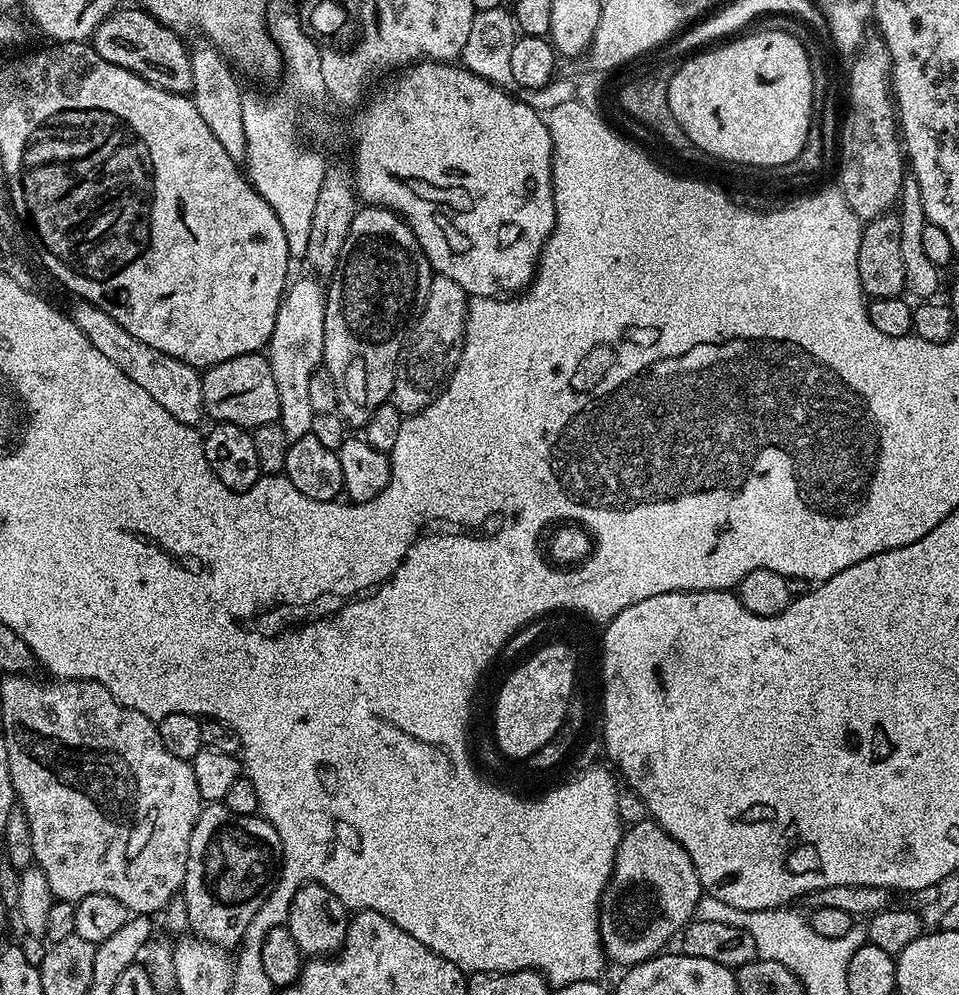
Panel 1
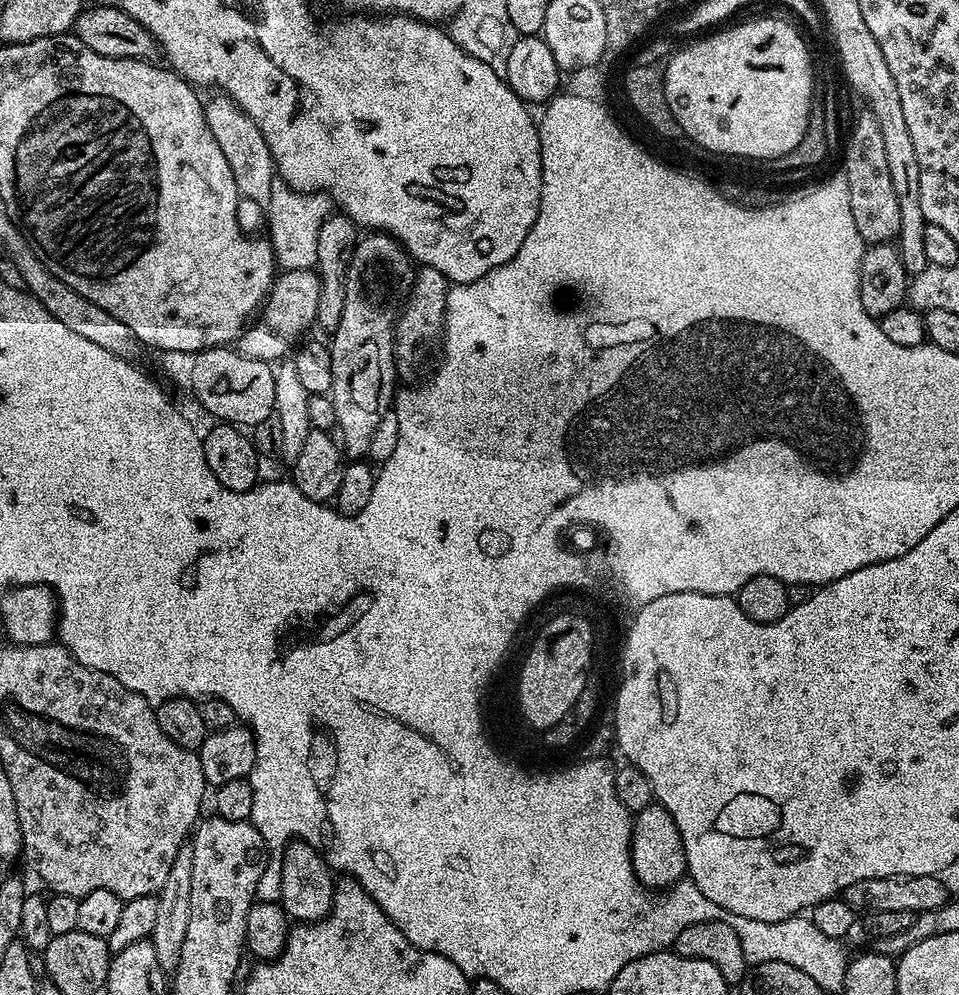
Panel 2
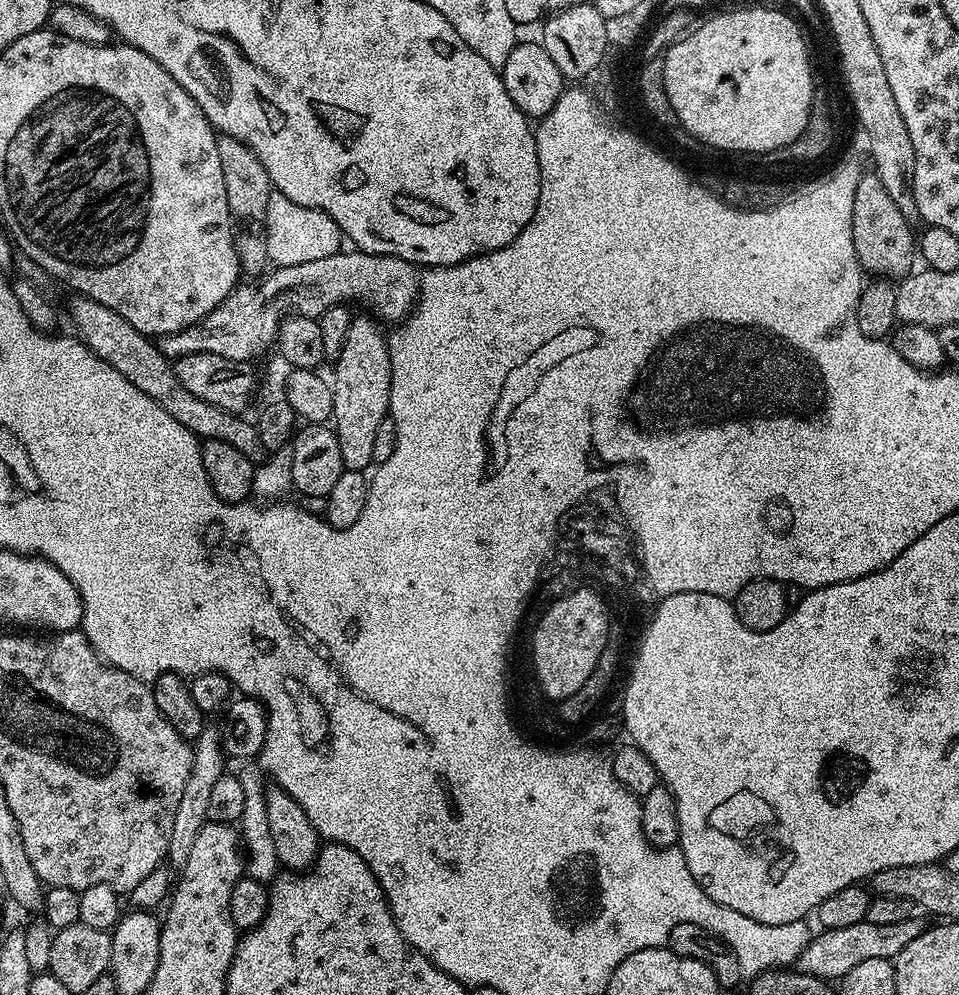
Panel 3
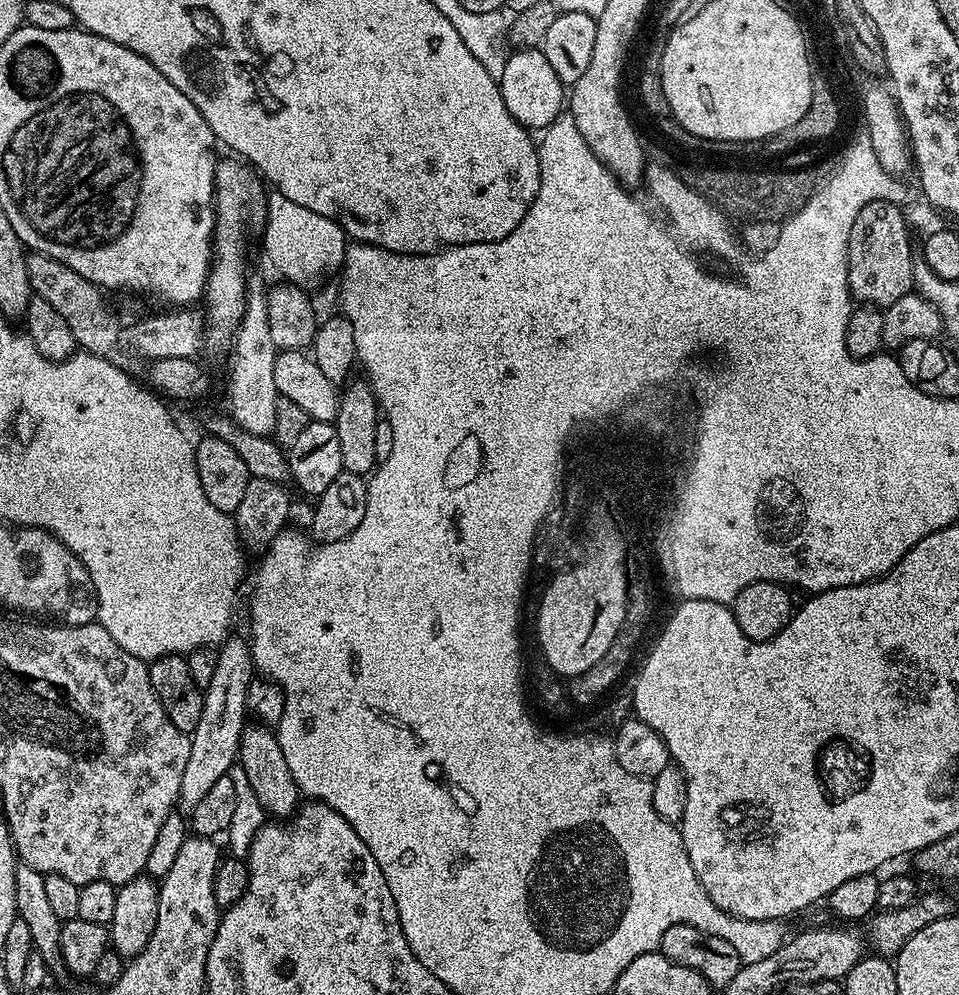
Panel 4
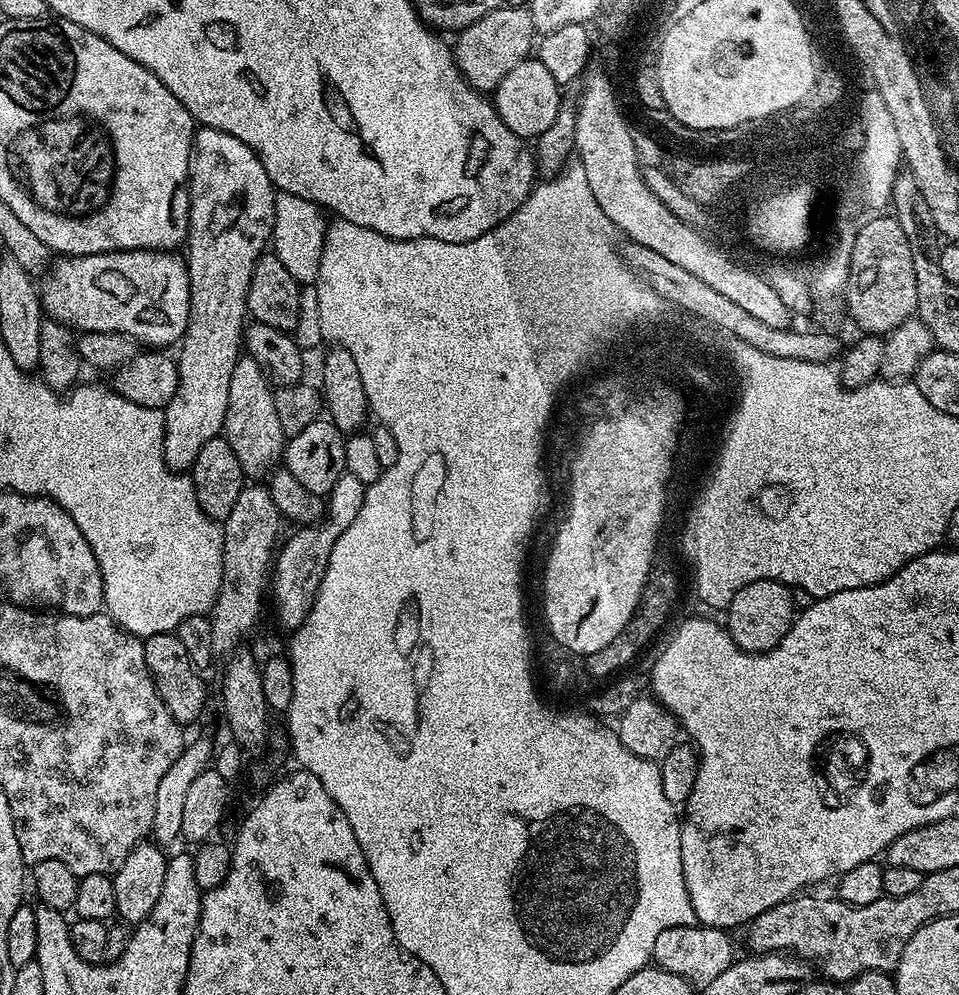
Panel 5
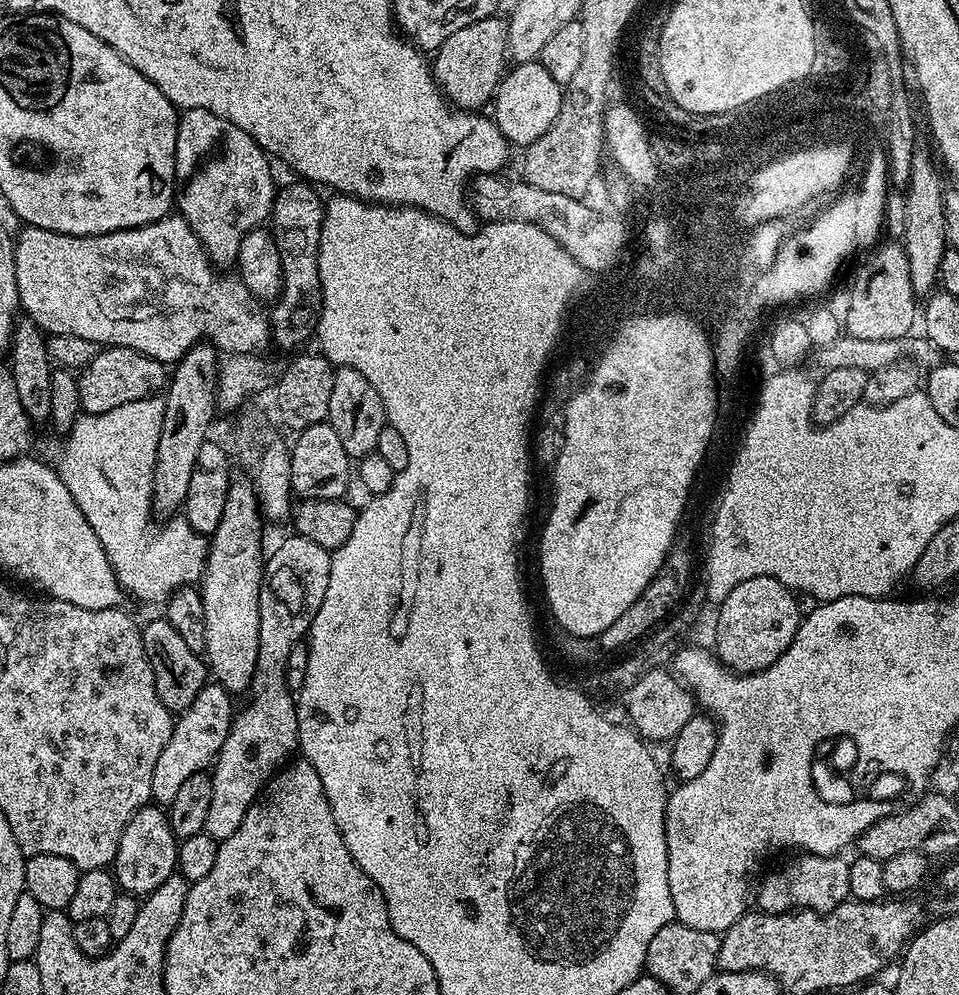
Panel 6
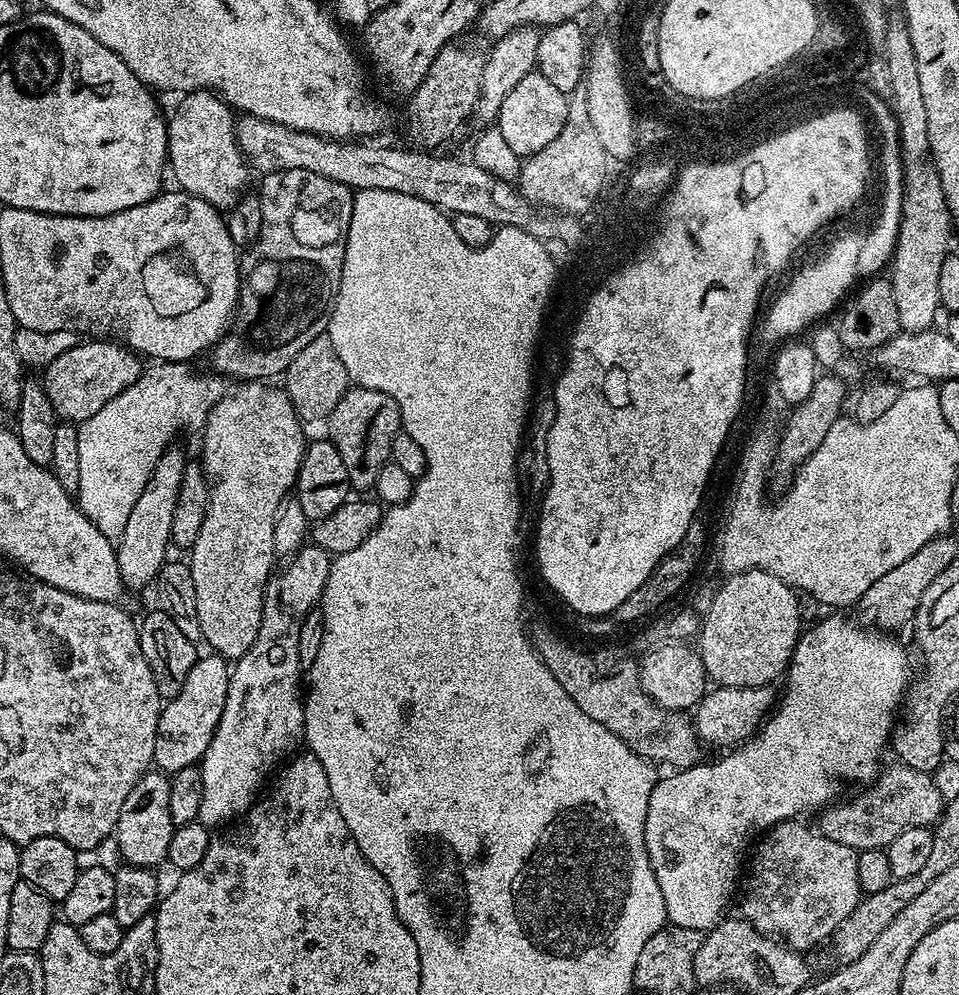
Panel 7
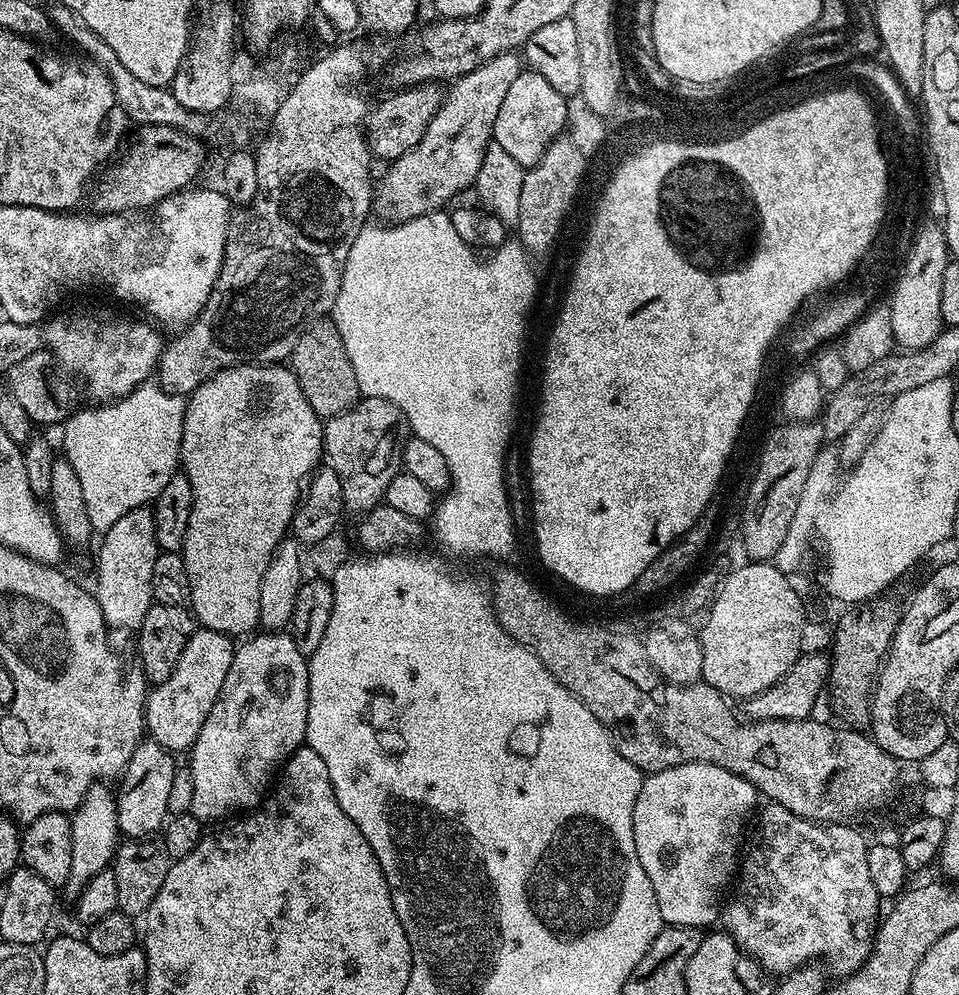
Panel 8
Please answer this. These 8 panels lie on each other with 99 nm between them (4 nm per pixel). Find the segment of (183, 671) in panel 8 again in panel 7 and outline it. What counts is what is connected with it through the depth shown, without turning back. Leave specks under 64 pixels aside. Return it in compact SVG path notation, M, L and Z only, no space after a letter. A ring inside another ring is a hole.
M207 655L196 659L176 697L160 709L152 764L165 774L199 765L206 754L206 746L210 746L214 730L218 728L222 706L226 704L230 664L223 656Z

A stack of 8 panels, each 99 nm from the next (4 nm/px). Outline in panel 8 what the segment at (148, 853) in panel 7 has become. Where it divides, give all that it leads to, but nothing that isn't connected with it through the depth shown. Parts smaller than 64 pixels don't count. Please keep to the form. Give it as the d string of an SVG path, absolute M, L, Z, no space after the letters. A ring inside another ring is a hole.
M151 738L141 740L140 745L134 750L130 762L124 767L122 779L119 781L119 783L121 782L120 792L118 788L118 791L115 793L116 827L125 837L152 838L163 829L166 821L169 819L170 786L174 782L174 774L178 767L178 761L176 760L177 757L173 753Z

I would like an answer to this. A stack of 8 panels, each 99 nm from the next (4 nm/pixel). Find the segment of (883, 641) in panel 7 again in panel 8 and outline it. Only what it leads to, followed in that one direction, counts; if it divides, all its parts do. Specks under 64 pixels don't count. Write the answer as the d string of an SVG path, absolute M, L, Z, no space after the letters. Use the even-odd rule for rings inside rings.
M683 764L645 775L642 790L638 790L638 798L634 802L634 846L638 850L642 870L646 870L650 886L654 886L654 898L658 898L658 910L665 925L704 930L712 926L707 924L715 920L717 923L726 889L738 872L738 861L742 856L740 835L744 832L743 820L752 811L752 815L757 811L756 800L758 793L755 786L746 782L744 776L722 766Z

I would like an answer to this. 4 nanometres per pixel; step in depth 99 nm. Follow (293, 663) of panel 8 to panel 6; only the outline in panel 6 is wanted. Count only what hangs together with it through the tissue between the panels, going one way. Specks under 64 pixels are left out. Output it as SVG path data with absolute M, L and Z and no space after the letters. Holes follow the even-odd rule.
M289 534L267 557L264 580L260 583L258 662L248 705L235 713L230 734L226 734L226 742L222 742L222 750L210 772L214 798L210 798L210 814L204 831L217 842L230 838L242 826L246 810L256 803L265 784L281 771L283 760L297 751L300 743L297 697L286 682L286 662L290 650L307 637L326 598L331 573L332 552L318 546L318 542L310 542L310 538L295 534Z

